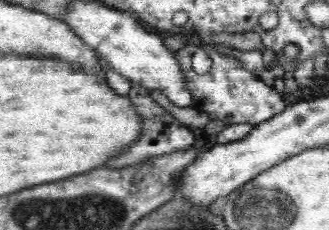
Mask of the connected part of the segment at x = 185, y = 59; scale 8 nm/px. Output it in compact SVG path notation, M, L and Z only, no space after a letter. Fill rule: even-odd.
M199 43L185 45L182 49L174 51L174 56L184 72L186 86L192 94L192 107L207 113L211 120L219 119L226 125L236 123L249 123L256 126L259 123L268 121L284 111L284 98L282 94L276 92L273 86L267 85L257 75L248 71L244 64L238 60L224 56L215 49L204 47ZM198 49L207 52L212 60L211 69L206 75L198 75L192 70L192 56Z

